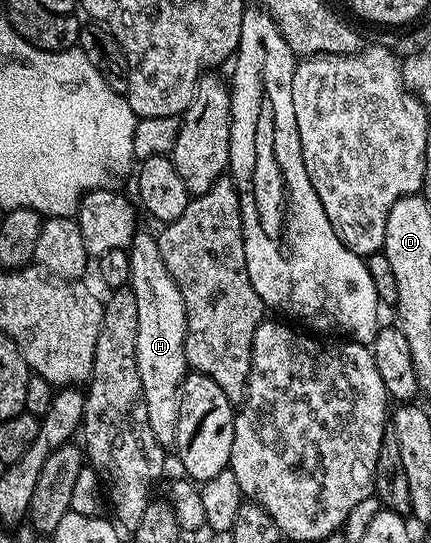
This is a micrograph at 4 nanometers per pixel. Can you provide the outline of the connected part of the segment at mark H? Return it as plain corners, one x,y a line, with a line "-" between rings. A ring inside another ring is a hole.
136,230
127,256
131,270
129,286
133,297
137,297
137,373
141,373
143,400
149,412
153,437
157,437
162,447
167,449
175,442
179,390
184,377
189,374
185,357
185,301
177,281
173,281
169,269
165,269
165,261
161,261
159,241
154,234

